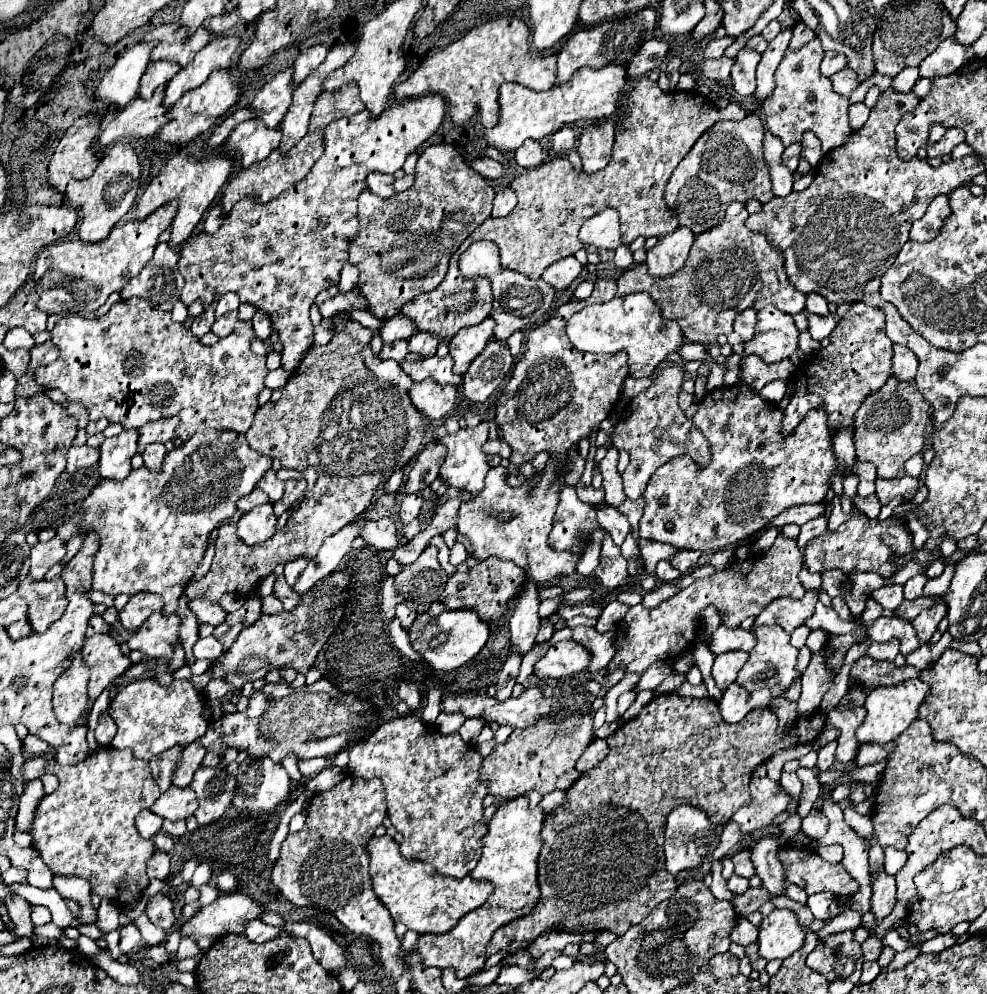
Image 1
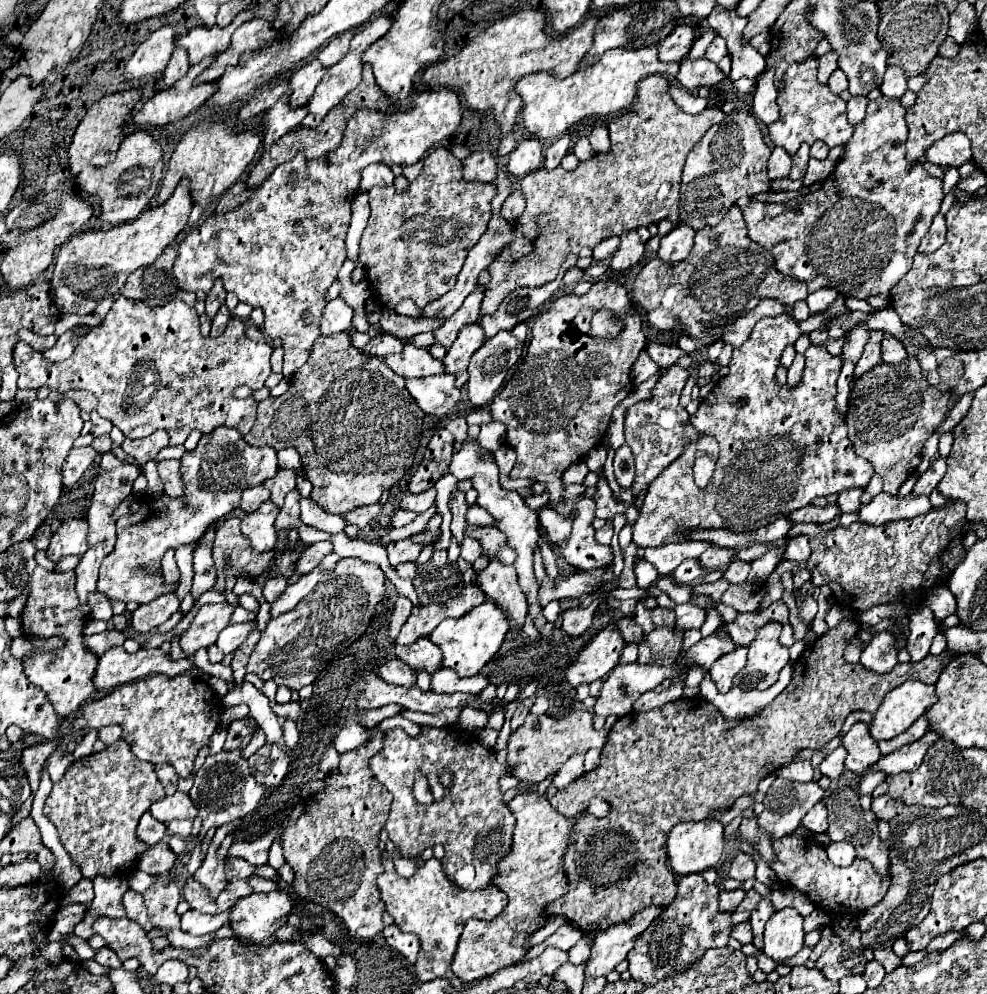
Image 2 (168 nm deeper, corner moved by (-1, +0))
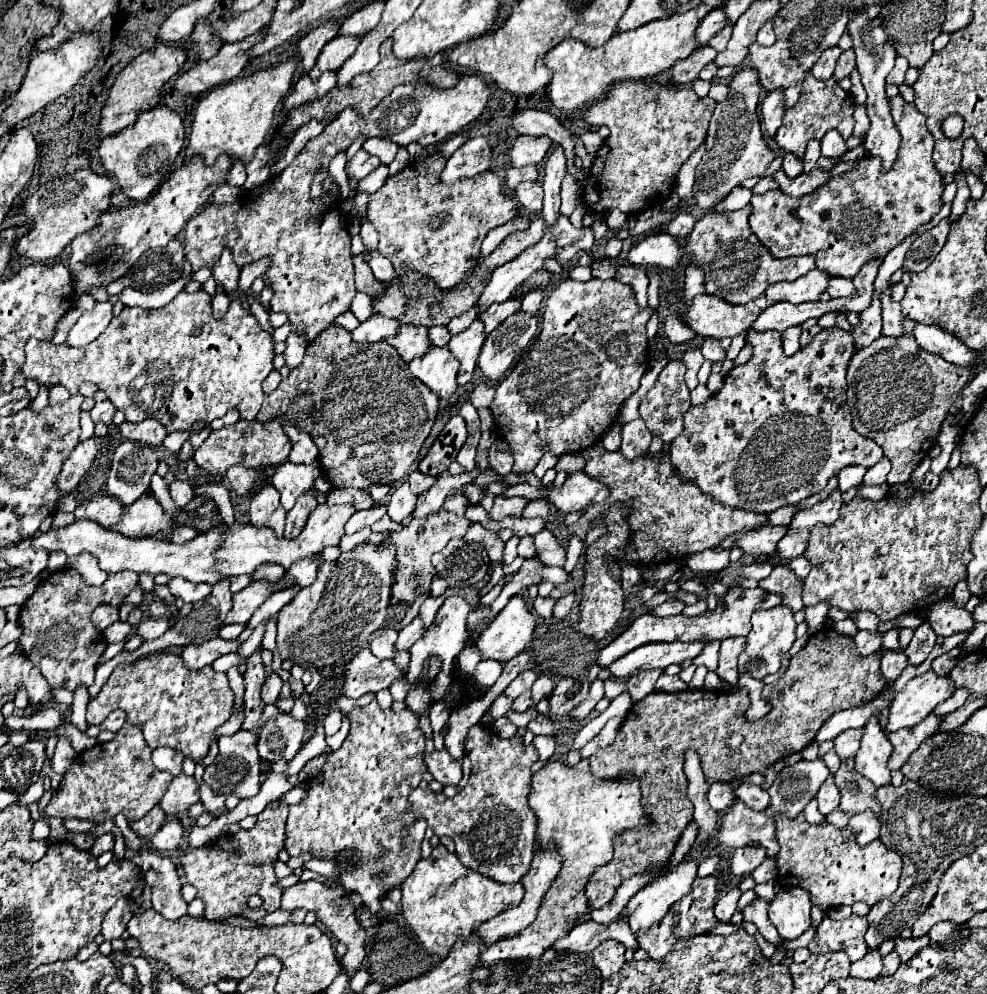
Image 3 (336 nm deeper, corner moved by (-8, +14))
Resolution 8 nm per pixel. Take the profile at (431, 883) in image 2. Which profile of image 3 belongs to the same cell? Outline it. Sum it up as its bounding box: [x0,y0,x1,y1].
[400,844,524,956]

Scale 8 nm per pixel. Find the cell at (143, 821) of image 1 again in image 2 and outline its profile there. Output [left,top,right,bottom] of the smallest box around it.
[137,812,167,846]

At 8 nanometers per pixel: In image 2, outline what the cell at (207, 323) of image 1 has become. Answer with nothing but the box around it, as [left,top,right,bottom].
[205,280,225,318]

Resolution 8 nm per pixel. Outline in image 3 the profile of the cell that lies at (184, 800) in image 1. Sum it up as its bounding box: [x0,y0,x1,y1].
[160,774,200,814]

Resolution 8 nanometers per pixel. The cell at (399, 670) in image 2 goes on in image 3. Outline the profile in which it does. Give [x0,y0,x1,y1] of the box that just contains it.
[370,630,398,658]

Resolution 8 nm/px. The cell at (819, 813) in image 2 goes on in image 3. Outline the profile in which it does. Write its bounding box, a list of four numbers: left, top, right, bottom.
[816,776,840,816]

